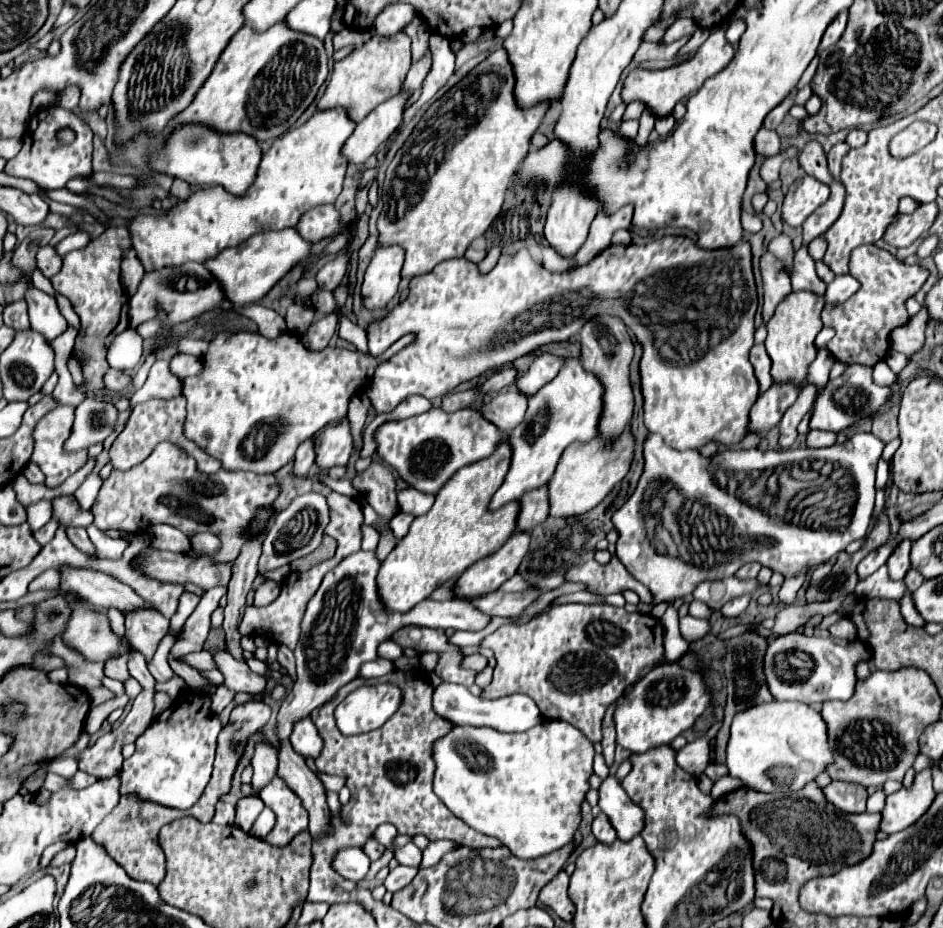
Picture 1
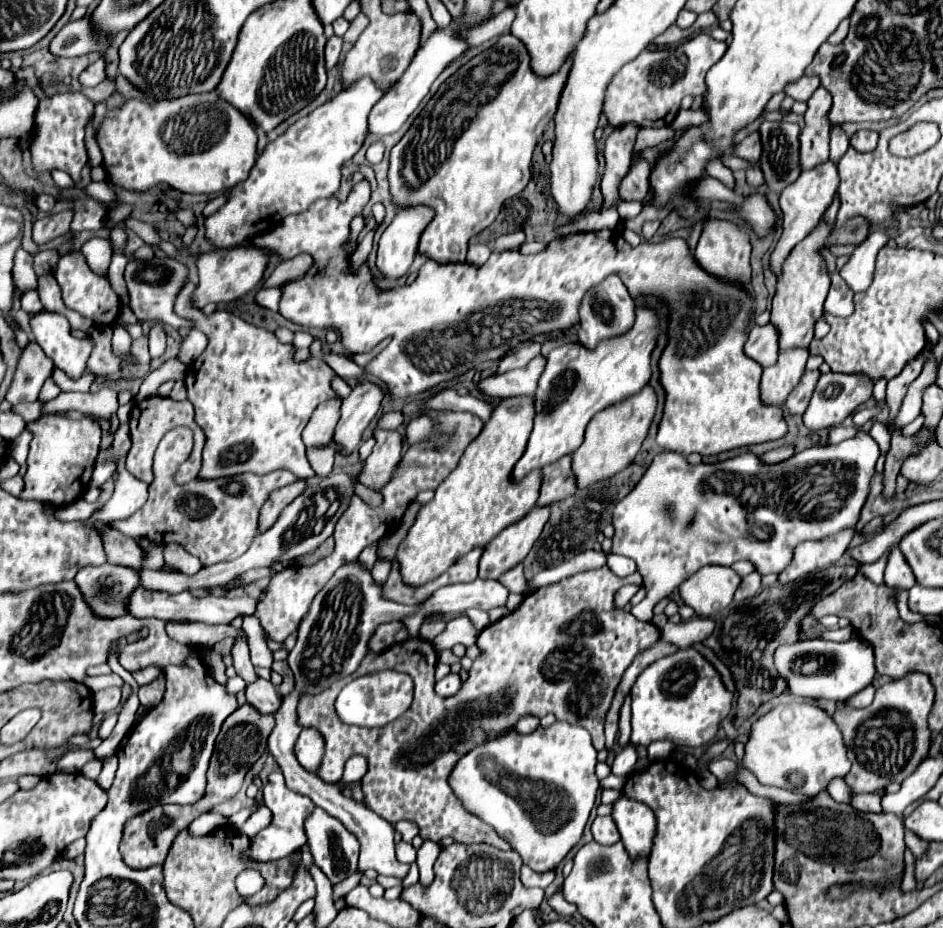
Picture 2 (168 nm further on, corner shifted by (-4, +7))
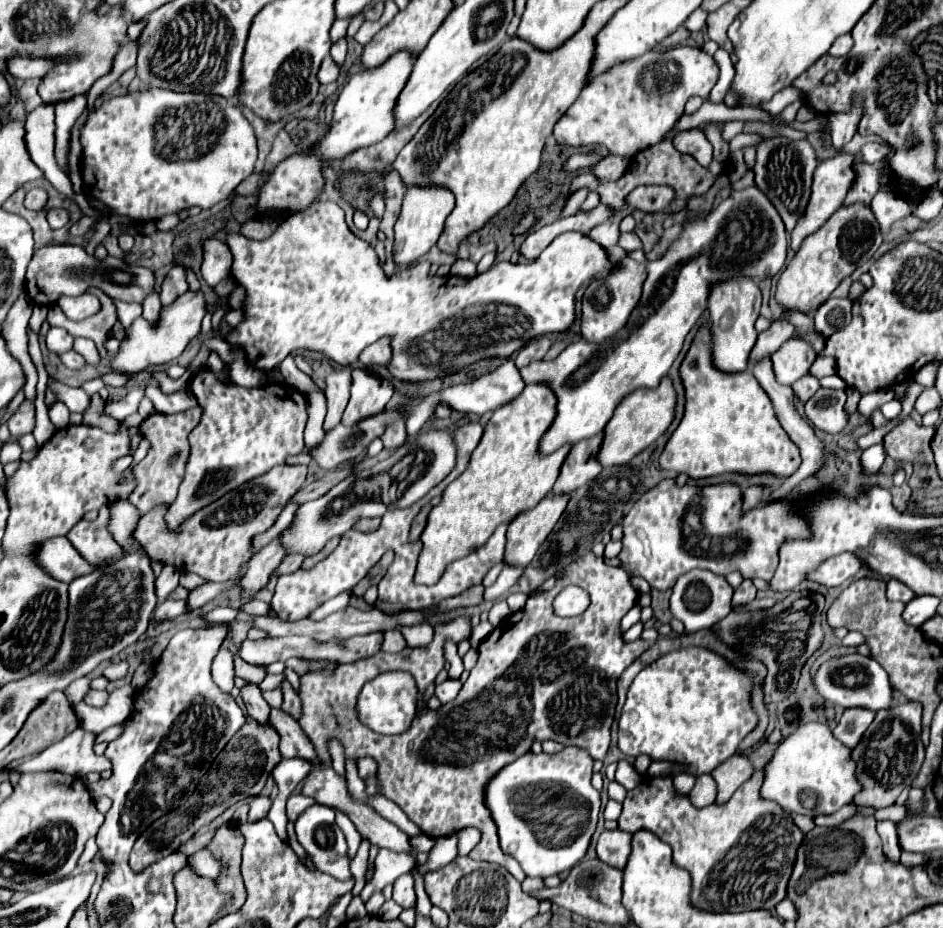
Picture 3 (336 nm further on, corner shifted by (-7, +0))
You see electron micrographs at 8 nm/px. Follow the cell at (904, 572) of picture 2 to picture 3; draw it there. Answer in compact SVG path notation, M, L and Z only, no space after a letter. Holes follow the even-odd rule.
M890 578L888 580L888 598L890 600L900 600L900 602L910 602L912 598L914 598L916 594L904 584L904 582L900 582L900 580L896 580L896 578Z

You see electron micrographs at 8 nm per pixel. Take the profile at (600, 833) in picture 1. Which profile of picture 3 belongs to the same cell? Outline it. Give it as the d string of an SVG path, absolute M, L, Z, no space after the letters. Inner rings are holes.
M604 830L598 838L598 858L610 866L624 868L630 856L630 834L624 830Z

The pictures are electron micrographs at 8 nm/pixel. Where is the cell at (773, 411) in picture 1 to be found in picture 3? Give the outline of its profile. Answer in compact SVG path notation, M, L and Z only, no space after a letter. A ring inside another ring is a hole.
M794 336L772 356L774 376L780 384L794 384L804 374L808 374L816 358L814 348L800 336Z

